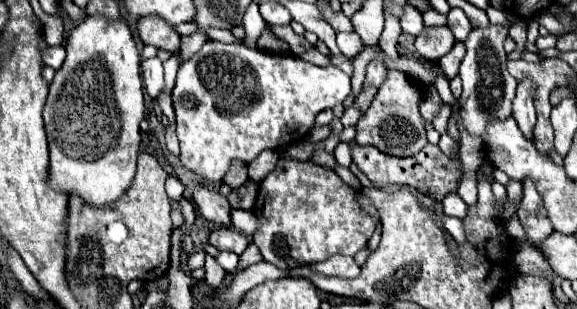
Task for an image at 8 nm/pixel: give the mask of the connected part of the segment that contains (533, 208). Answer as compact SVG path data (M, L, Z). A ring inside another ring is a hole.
M524 178L522 192L524 192L524 196L522 196L522 202L518 208L518 218L528 234L528 240L532 244L536 244L540 240L546 240L554 228L552 228L552 222L548 220L548 214L544 212L542 198L532 180Z

